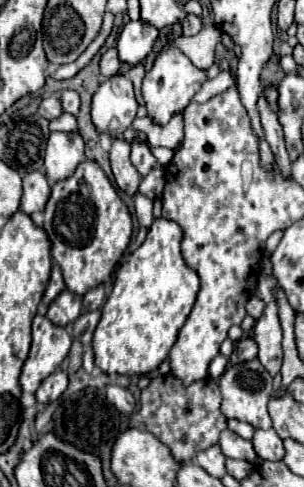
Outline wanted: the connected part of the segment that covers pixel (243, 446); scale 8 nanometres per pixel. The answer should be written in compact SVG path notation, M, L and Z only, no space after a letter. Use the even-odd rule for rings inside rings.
M225 429L221 433L219 447L221 447L221 451L223 451L225 457L243 459L243 461L249 461L251 465L257 465L257 453L253 453L251 441L245 441L245 439L237 437L237 433L233 433L229 429Z

